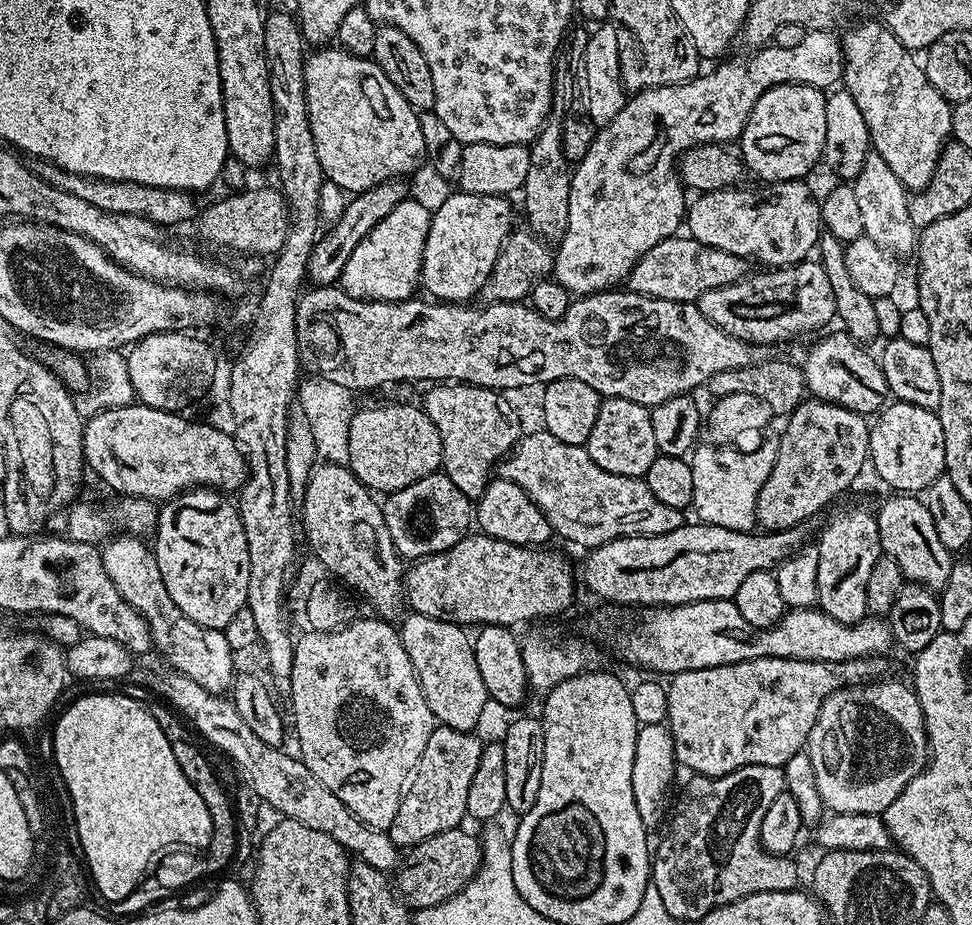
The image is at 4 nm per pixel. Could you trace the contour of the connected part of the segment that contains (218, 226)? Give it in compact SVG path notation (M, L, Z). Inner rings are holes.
M252 188L210 205L205 212L203 209L198 216L201 238L232 252L248 252L244 254L252 258L271 257L279 252L290 230L290 213L283 192L272 188Z

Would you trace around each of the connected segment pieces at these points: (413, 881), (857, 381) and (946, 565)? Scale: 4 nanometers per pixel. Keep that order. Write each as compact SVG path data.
M459 827L434 834L434 838L426 838L426 842L418 842L403 853L394 884L409 909L438 906L457 896L475 878L482 859L482 844L464 831Z
M837 330L837 332L829 331L827 334L829 336L824 336L820 341L817 342L816 345L813 346L812 349L808 352L808 357L805 360L802 360L802 367L804 370L804 382L807 388L807 391L811 393L815 399L825 400L826 402L830 402L831 404L837 404L838 406L842 406L846 410L854 410L855 412L861 414L869 414L868 412L872 412L871 414L876 414L881 411L885 407L886 401L889 399L890 393L888 391L888 383L886 382L886 378L882 374L882 370L880 369L879 359L875 355L871 356L870 353L867 352L865 345L861 343L861 341L853 340L851 336L848 335L847 332L843 330Z
M892 494L889 497L880 512L875 513L881 553L898 562L898 570L902 570L905 581L933 590L944 588L946 578L950 578L954 556L938 542L938 530L934 518L930 518L927 503L916 494Z

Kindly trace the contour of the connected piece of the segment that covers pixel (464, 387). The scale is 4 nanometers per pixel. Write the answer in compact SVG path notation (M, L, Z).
M440 382L429 388L432 389L425 394L422 407L430 422L434 422L438 438L442 438L442 471L468 500L475 502L493 479L494 469L519 442L520 416L504 397L507 395L494 388L459 382Z

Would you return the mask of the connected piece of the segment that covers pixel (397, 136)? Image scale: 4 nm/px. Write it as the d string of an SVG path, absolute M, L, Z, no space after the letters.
M324 46L307 57L304 62L304 85L306 86L306 110L310 118L310 134L314 134L314 151L318 154L318 166L322 166L324 179L330 183L336 183L345 194L355 194L370 190L370 186L378 186L378 182L408 178L412 173L425 163L426 144L423 142L422 129L419 126L419 118L416 109L398 94L398 89L386 74L376 64L376 61L366 56L352 56L339 46Z

